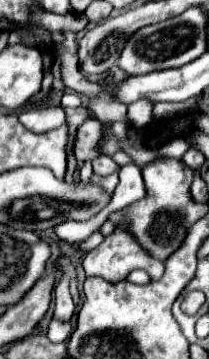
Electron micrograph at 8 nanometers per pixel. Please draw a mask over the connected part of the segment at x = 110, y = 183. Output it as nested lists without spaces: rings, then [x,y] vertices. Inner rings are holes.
[[[118,172],[113,173],[107,177],[100,177],[93,174],[91,177],[91,181],[93,181],[93,183],[97,185],[101,185],[105,189],[106,193],[109,196],[112,196],[119,181]]]

